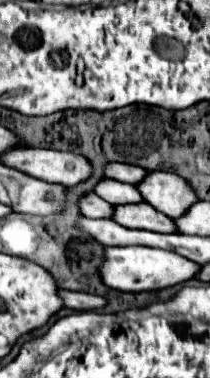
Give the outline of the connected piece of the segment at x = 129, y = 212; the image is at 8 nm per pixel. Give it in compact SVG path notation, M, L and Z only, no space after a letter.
M139 202L139 204L119 204L115 206L115 214L111 216L113 222L125 226L125 228L137 228L137 230L151 230L151 232L177 232L171 218L157 212L151 204Z

